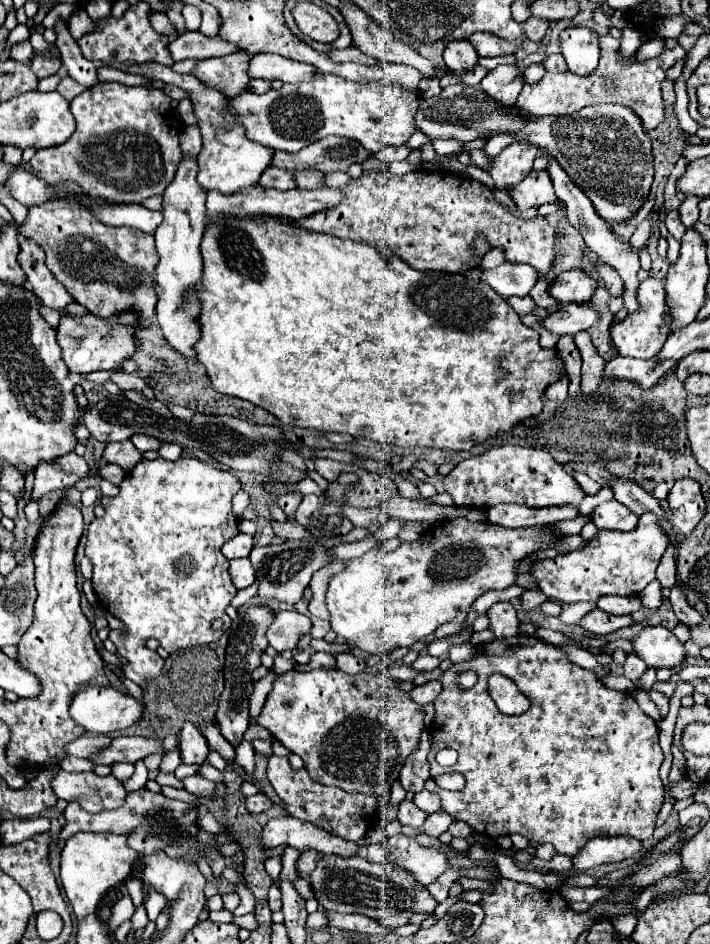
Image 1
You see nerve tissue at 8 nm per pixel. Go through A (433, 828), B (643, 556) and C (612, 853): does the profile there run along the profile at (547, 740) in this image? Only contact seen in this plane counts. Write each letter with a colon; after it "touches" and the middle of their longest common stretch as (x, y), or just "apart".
A: touches (448, 814)
B: apart
C: touches (606, 836)

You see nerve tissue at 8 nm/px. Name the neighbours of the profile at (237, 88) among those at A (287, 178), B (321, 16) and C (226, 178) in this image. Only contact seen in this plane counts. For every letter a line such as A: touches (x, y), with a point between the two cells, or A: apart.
A: apart
B: apart
C: touches (210, 85)

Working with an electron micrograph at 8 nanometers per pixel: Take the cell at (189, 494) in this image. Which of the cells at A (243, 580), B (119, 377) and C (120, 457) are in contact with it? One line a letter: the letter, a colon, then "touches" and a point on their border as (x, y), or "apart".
A: touches (230, 577)
B: apart
C: touches (134, 466)

